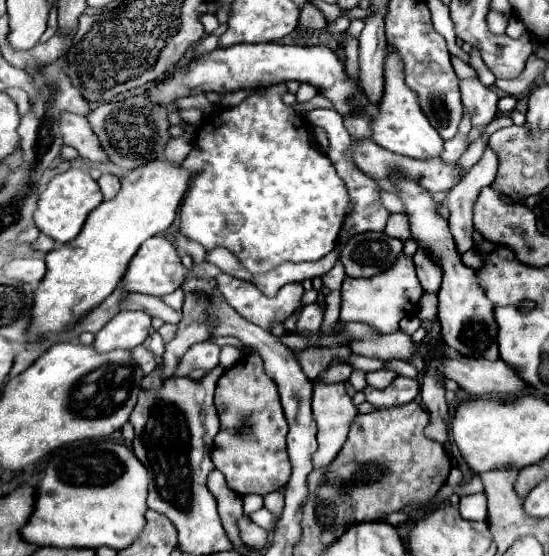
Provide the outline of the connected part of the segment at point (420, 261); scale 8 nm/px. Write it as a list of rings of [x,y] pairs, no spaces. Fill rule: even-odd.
[[[421,248],[415,252],[413,260],[415,260],[415,268],[417,268],[417,278],[419,278],[425,294],[435,294],[441,284],[441,268],[437,268],[437,264],[433,264],[433,260]]]

